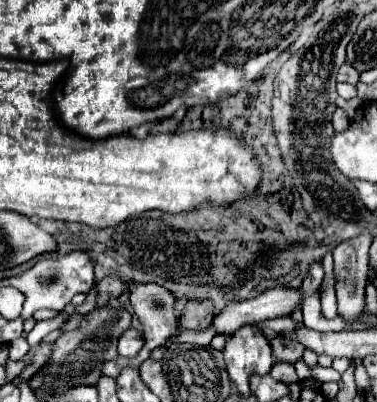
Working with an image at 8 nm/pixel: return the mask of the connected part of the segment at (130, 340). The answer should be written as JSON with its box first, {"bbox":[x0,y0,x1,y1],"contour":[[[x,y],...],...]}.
{"bbox":[118,327,142,357],"contour":[[[134,327],[126,329],[122,337],[118,339],[118,355],[120,357],[136,357],[136,353],[142,347],[142,333],[136,331]]]}

